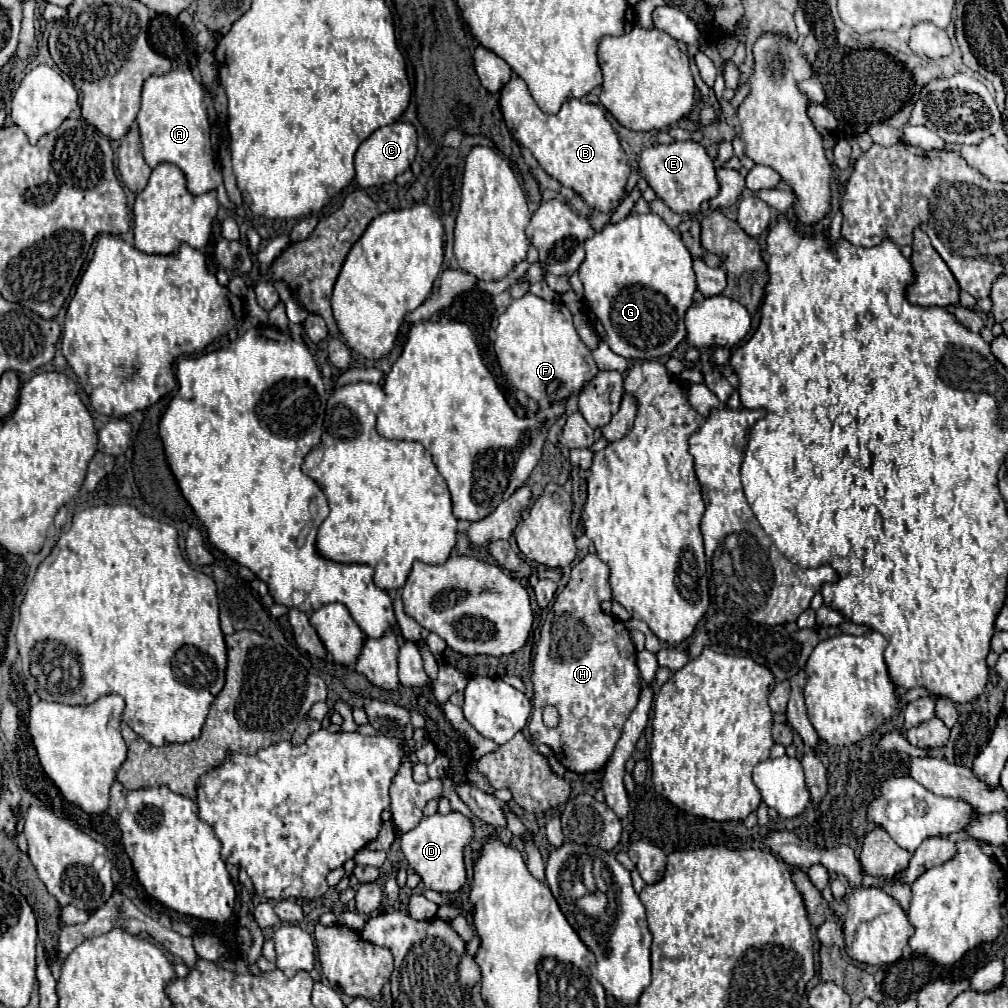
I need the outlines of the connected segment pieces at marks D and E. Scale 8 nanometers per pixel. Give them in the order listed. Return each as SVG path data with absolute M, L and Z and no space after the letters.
M450 810L448 814L436 812L434 816L424 816L424 820L420 820L416 828L400 834L400 848L408 864L420 874L426 888L442 894L452 894L460 890L460 886L466 882L464 848L472 842L472 836L474 824L466 816L454 810Z
M682 140L672 144L656 144L642 152L638 170L656 190L656 194L678 214L698 212L704 200L710 200L718 194L720 186L716 180L716 168L712 158L706 154L706 148L694 140Z

